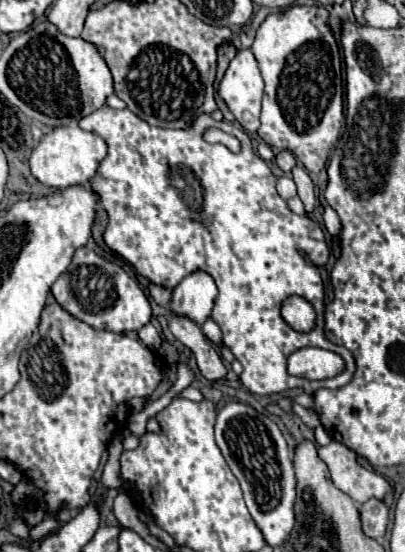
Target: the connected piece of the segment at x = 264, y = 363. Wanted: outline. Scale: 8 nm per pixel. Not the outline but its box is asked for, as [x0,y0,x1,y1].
[80,105,356,395]

